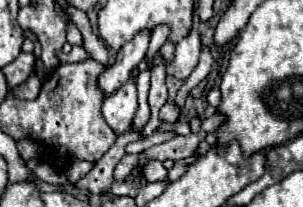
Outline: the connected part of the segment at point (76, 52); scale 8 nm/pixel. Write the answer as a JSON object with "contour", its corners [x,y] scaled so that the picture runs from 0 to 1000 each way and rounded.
{"contour":[[[241,222],[228,261],[215,261],[205,246],[188,256],[191,285],[201,295],[201,309],[211,304],[254,304],[274,295],[274,227],[271,222]]]}

